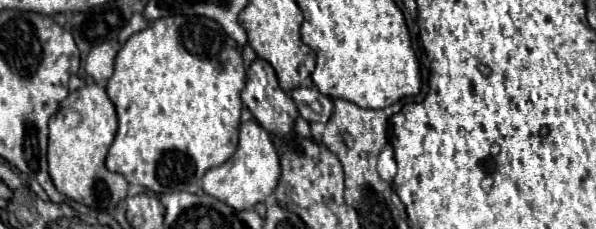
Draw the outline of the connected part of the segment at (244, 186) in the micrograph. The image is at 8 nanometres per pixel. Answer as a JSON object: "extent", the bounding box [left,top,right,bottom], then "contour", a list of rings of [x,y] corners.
{"extent":[202,121,280,211],"contour":[[[246,121],[240,125],[240,143],[236,153],[226,163],[206,171],[202,179],[202,189],[208,195],[240,211],[250,209],[252,205],[264,201],[276,189],[278,177],[280,177],[280,159],[268,131],[256,121]]]}

